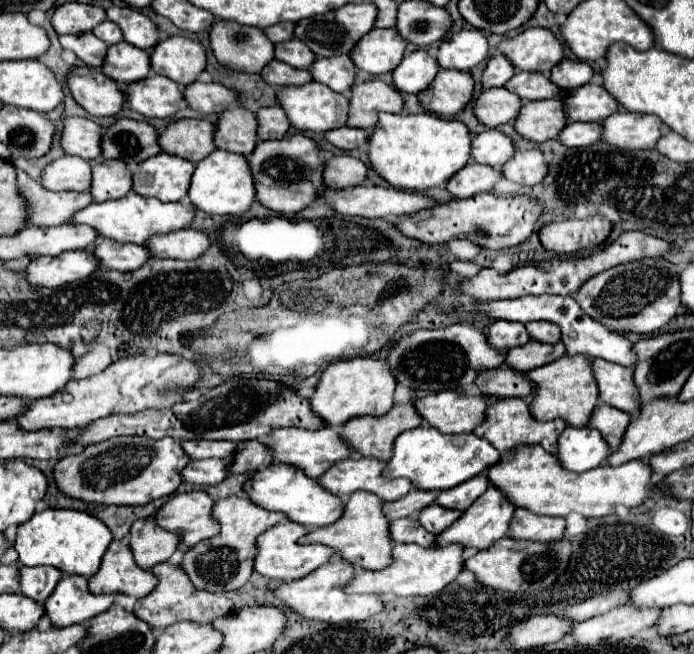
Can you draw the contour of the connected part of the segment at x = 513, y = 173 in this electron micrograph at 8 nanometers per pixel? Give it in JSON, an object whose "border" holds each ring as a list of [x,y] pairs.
{"border":[[[537,149],[517,151],[501,171],[509,181],[515,181],[519,185],[535,185],[541,183],[547,175],[547,163],[543,159],[543,153]]]}

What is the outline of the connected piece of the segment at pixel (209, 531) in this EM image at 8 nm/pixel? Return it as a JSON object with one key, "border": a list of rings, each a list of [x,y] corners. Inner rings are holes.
{"border":[[[205,491],[179,493],[179,495],[173,495],[171,501],[165,503],[157,511],[157,523],[167,531],[179,529],[183,533],[183,543],[193,547],[195,543],[201,543],[203,539],[211,539],[211,537],[219,535],[219,523],[215,523],[215,519],[211,519],[211,507],[213,505],[215,505],[215,501]]]}

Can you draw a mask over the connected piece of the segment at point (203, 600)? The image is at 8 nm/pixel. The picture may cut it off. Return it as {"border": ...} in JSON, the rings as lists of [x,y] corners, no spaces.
{"border":[[[159,563],[151,571],[155,571],[159,583],[147,597],[143,597],[135,603],[133,613],[139,619],[147,621],[155,631],[161,631],[161,629],[177,623],[177,621],[183,621],[183,619],[191,619],[197,623],[211,623],[215,617],[225,617],[233,611],[231,599],[209,593],[209,591],[195,591],[195,585],[187,579],[187,573],[179,565]]]}

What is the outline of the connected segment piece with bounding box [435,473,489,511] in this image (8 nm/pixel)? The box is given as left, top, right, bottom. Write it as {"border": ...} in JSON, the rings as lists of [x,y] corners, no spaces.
{"border":[[[479,473],[475,479],[469,479],[467,483],[461,483],[459,487],[451,487],[451,491],[441,491],[437,495],[437,505],[447,507],[447,509],[459,509],[465,511],[473,505],[473,501],[485,493],[489,487],[487,483],[487,473]]]}

